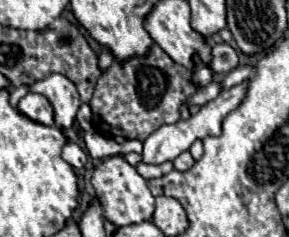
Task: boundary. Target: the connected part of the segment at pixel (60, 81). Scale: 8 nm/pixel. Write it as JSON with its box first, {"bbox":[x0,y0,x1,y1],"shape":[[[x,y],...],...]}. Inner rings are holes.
{"bbox":[31,73,81,129],"shape":[[[49,73],[45,79],[31,85],[31,91],[45,95],[55,109],[55,125],[69,129],[75,121],[75,113],[81,105],[75,85],[61,73]]]}

